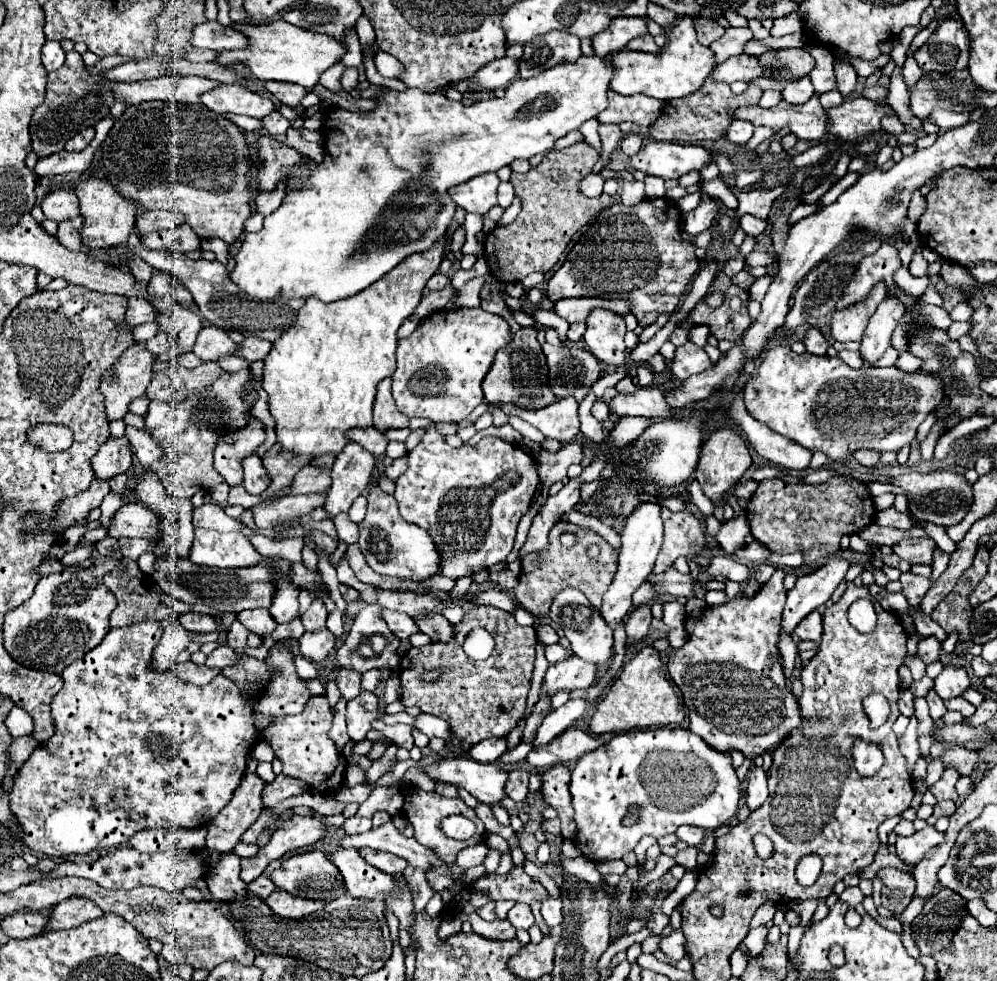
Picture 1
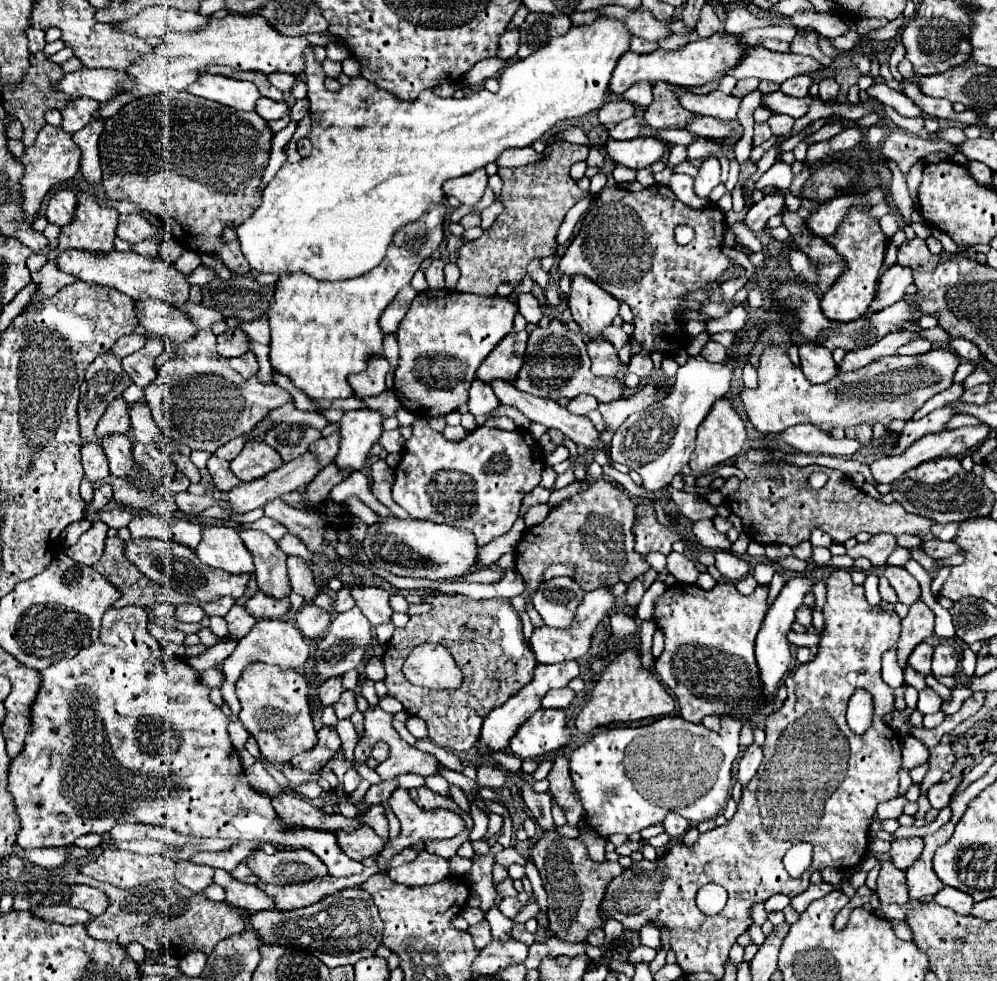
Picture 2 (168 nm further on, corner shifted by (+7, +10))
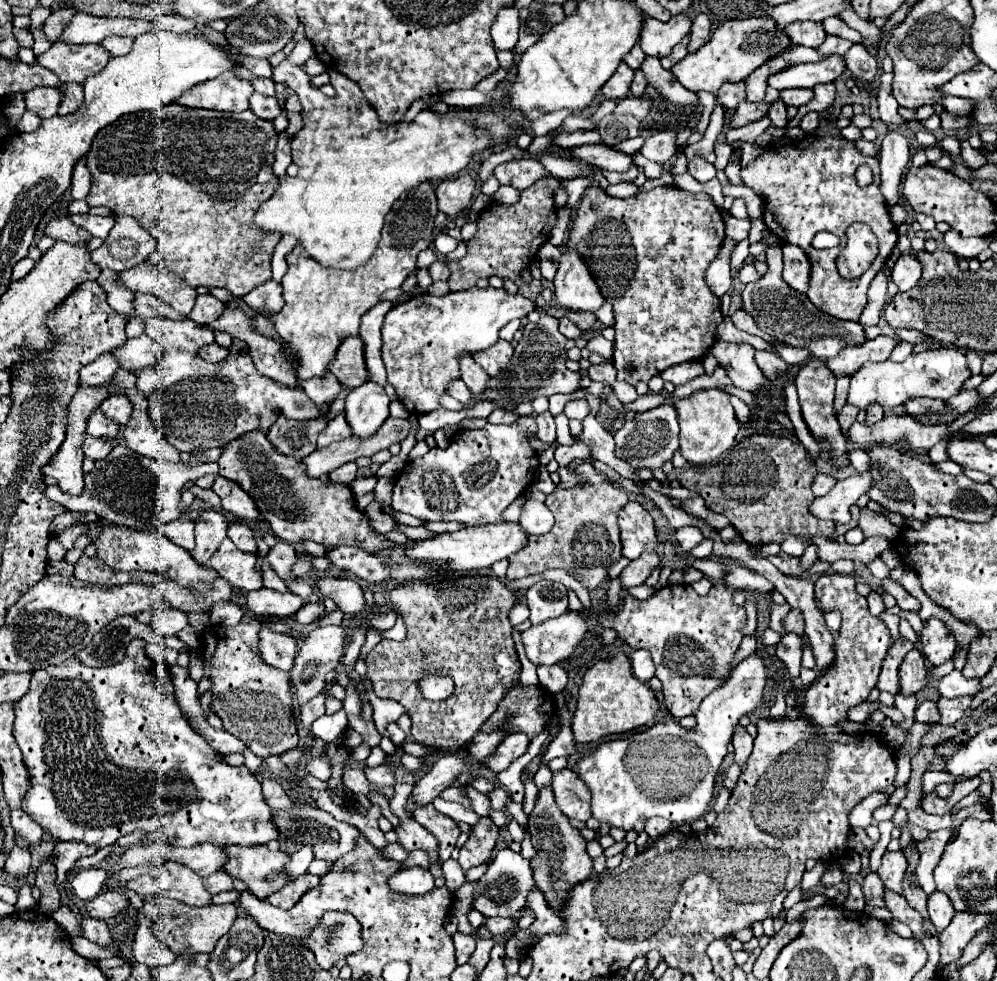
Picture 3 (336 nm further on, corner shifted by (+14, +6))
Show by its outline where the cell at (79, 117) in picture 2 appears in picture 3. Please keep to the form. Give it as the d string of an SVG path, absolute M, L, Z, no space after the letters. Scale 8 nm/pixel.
M62 84L62 88L64 88L66 96L64 96L64 104L60 104L60 108L58 108L58 114L68 116L84 104L84 94L82 94L80 84Z

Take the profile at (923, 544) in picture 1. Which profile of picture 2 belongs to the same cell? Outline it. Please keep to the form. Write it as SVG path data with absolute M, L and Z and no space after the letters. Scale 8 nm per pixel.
M875 534L871 536L867 542L863 544L855 544L853 548L847 550L847 554L851 558L867 558L873 568L883 568L887 564L887 558L889 554L897 548L897 542L895 542L895 536L893 534Z

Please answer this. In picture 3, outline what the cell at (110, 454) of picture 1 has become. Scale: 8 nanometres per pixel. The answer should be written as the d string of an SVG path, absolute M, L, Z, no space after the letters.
M110 394L102 404L100 404L100 410L102 410L102 414L108 418L108 420L112 420L112 422L116 422L116 424L124 424L124 422L128 422L128 418L130 418L130 414L132 414L132 404L130 404L130 400L126 398L126 396L120 396L120 394Z

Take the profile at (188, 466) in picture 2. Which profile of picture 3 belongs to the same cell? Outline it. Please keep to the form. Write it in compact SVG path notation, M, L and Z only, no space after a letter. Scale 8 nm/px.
M193 485L190 488L190 492L192 492L194 496L201 498L207 503L210 503L210 505L213 507L218 507L221 504L220 498L212 489L203 489L198 485Z

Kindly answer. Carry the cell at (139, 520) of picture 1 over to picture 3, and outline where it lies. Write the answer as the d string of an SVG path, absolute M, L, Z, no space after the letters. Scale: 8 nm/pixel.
M174 520L162 526L162 532L180 548L192 552L194 548L194 522L192 520Z

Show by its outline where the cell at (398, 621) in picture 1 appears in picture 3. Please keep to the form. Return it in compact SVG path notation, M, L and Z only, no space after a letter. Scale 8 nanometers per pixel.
M320 578L318 590L322 596L328 596L336 602L336 606L350 616L364 612L364 590L358 582L348 578Z

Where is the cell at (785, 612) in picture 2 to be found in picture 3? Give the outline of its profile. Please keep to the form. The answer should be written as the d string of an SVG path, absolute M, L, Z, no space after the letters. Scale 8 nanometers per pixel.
M756 650L734 668L732 676L718 688L718 692L712 692L702 700L696 728L686 730L674 718L668 718L644 732L604 742L592 754L580 756L576 762L576 774L592 794L590 800L592 816L600 824L610 824L612 828L622 828L624 832L634 830L634 824L640 818L662 816L674 824L686 824L686 822L692 824L694 820L704 818L714 800L714 778L718 774L724 756L728 754L728 744L734 736L734 728L738 726L742 716L752 714L760 706L766 684L768 684L768 664L764 652Z

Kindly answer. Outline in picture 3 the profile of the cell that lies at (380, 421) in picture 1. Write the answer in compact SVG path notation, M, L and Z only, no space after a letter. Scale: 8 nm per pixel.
M360 336L344 340L344 344L340 344L336 354L338 356L330 364L330 372L338 378L340 384L344 384L348 390L354 390L356 386L370 380L370 374L364 362L364 344Z

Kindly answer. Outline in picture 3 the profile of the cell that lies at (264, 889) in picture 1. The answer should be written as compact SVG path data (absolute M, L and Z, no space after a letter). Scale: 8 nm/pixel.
M220 870L220 872L216 872L216 874L208 876L208 878L204 878L204 882L206 882L206 890L210 890L212 894L236 888L236 880L230 874L226 874L224 870Z

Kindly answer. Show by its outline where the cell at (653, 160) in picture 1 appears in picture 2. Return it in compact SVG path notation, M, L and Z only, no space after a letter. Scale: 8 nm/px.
M633 138L625 142L607 140L605 152L613 162L639 170L639 168L649 168L653 162L661 160L665 152L665 142L657 138Z

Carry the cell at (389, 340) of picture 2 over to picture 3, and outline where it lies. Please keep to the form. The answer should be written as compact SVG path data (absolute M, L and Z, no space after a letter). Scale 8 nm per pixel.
M360 384L346 398L346 420L352 436L366 440L372 438L388 418L390 398L380 384Z

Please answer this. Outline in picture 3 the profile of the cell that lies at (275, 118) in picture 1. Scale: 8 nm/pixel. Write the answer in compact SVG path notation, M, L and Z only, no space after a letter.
M252 94L252 98L250 98L250 110L256 116L266 118L266 120L274 120L274 118L278 118L282 114L282 108L278 106L278 100L262 96L262 94Z

